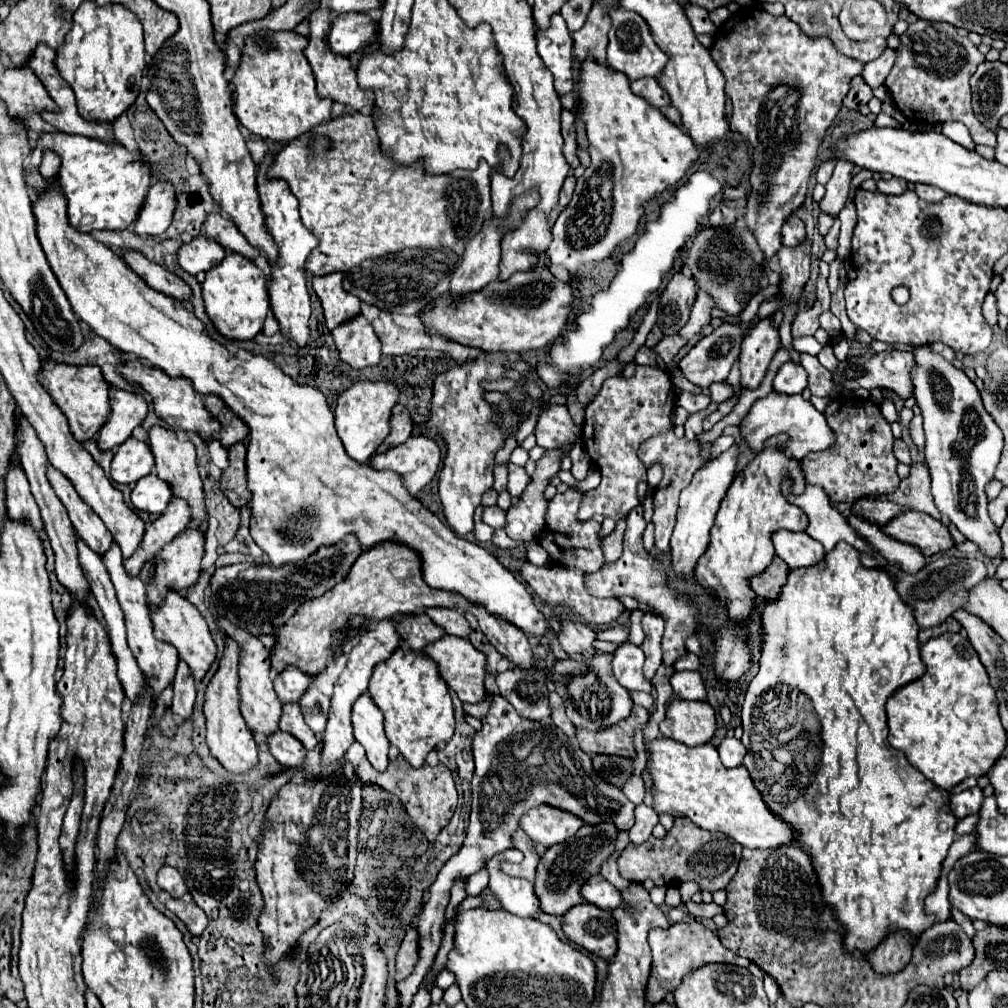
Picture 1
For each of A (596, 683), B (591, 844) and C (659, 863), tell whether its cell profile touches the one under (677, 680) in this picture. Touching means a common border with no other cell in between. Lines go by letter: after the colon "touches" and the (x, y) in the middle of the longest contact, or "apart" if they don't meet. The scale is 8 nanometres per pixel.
A: apart
B: apart
C: apart

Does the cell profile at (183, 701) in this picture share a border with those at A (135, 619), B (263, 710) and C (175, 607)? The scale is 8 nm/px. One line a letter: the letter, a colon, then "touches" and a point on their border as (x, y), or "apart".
A: touches (175, 672)
B: apart
C: touches (188, 670)

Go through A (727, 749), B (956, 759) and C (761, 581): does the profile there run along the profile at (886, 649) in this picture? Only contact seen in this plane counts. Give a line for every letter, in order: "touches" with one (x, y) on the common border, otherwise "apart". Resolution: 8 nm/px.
A: touches (745, 751)
B: touches (888, 727)
C: touches (781, 589)

